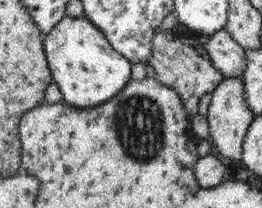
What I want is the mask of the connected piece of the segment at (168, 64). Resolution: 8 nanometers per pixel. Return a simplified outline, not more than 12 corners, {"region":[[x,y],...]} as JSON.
{"region":[[172,30],[154,33],[146,62],[190,118],[222,74]]}

